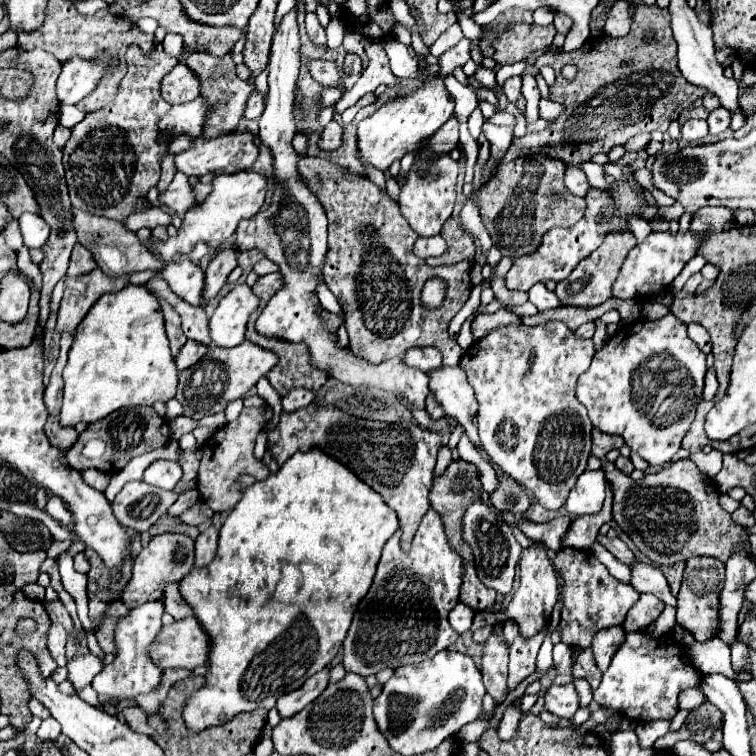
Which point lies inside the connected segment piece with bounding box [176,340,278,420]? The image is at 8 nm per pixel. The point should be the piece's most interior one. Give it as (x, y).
(224, 374)

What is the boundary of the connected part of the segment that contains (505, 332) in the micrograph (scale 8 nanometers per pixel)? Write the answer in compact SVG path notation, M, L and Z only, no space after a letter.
M550 320L534 328L518 324L496 328L496 332L490 332L484 340L476 340L460 360L460 368L466 372L480 404L476 426L484 450L508 476L530 488L538 502L548 510L564 506L568 492L580 472L586 470L586 462L590 458L592 422L586 408L576 398L576 380L588 370L592 358L592 340L578 338L564 322Z

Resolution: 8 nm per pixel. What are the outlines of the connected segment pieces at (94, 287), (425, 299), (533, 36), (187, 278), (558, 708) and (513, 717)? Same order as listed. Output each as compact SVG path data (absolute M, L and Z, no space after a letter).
M100 268L92 270L88 276L78 276L78 278L66 276L66 290L64 290L60 310L58 310L56 330L60 334L62 332L74 334L78 324L86 316L86 312L94 306L94 302L102 294L118 292L126 284L128 284L126 276L110 278L110 276L104 276L104 272L100 272Z
M430 278L426 280L424 288L422 288L422 306L436 310L444 304L446 298L446 282L442 278Z
M516 22L512 28L504 30L494 40L494 60L502 64L512 64L530 58L532 52L542 50L552 44L552 38L556 36L554 24L548 26L534 26L534 24L522 24Z
M182 258L180 262L166 264L162 276L164 280L168 280L172 292L176 292L182 300L190 302L192 306L200 304L204 292L204 276L206 276L202 266L194 264L188 258Z
M572 684L550 686L550 688L546 690L544 700L546 700L544 708L546 708L548 712L556 714L558 718L572 718L574 712L580 708L578 694L576 694L576 690L572 688Z
M511 703L506 708L498 726L498 737L502 741L508 741L517 735L517 728L522 712L519 708L513 707L513 705Z

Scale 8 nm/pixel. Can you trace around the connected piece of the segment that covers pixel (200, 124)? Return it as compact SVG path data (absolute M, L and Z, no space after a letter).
M198 96L192 102L172 106L172 110L164 116L164 120L160 120L160 130L166 132L168 136L186 134L186 136L198 138L202 136L202 130L210 112L212 112L212 106L206 102L204 96Z

